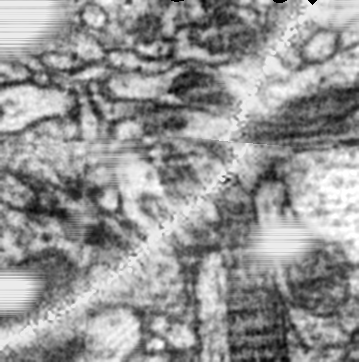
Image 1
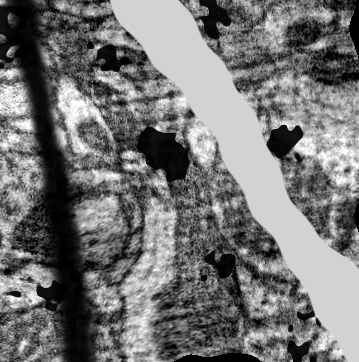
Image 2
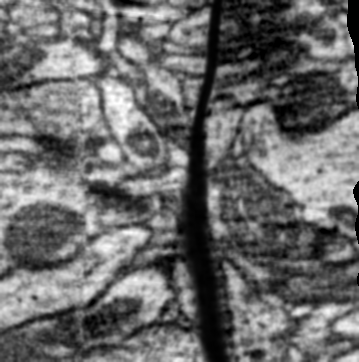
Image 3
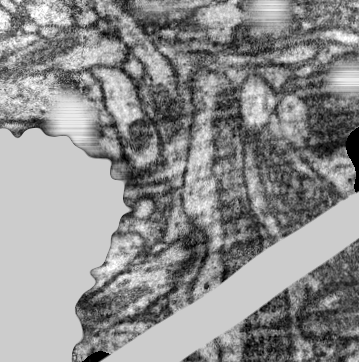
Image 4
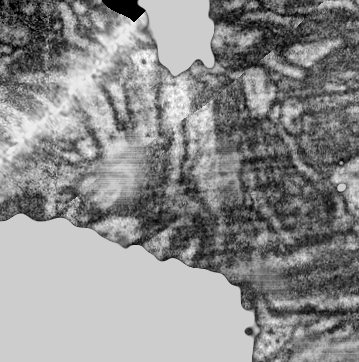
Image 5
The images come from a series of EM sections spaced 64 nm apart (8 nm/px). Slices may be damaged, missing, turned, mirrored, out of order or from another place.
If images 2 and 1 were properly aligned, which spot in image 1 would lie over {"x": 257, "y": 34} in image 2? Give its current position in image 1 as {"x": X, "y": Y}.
{"x": 270, "y": 104}

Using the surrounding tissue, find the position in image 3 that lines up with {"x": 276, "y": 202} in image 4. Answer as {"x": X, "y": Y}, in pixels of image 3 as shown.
{"x": 234, "y": 211}

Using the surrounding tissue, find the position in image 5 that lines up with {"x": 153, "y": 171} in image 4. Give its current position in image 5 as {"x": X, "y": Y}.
{"x": 145, "y": 156}

